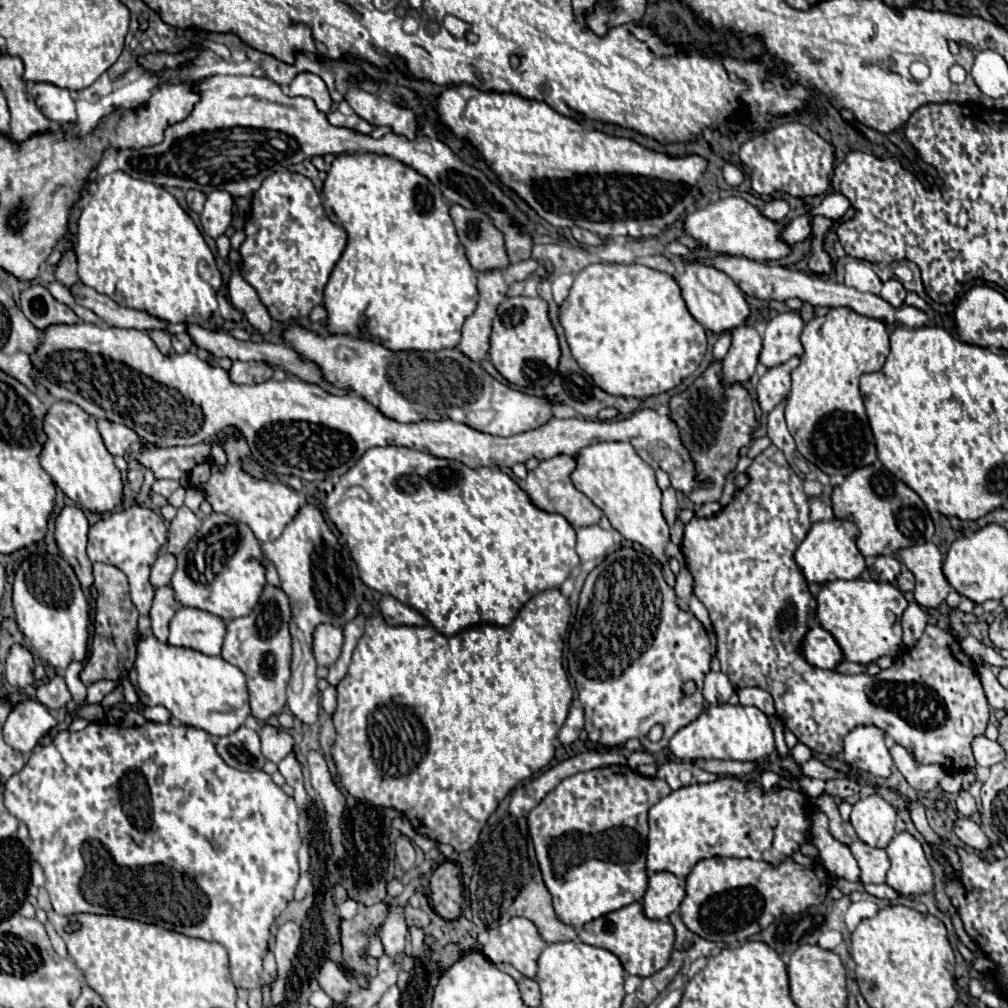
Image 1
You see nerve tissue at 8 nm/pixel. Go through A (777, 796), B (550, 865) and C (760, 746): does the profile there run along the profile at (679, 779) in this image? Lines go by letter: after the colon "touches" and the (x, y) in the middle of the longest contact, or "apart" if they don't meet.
A: touches (695, 783)
B: touches (665, 781)
C: touches (684, 759)

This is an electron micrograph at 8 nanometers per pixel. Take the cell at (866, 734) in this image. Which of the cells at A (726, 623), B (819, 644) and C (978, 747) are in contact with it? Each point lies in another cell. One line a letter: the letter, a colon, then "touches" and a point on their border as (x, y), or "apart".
A: touches (855, 727)
B: apart
C: apart

